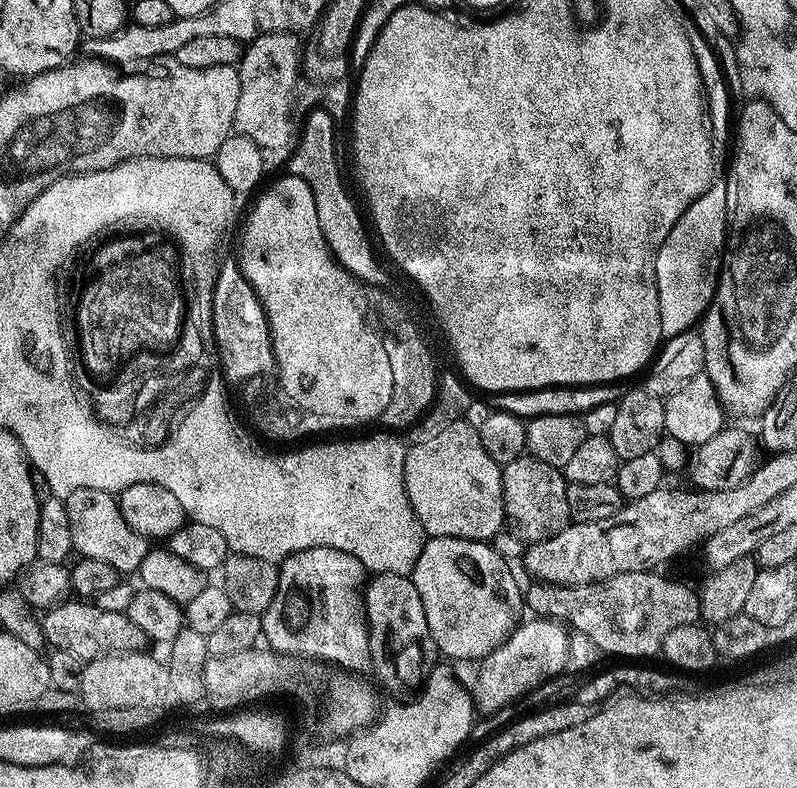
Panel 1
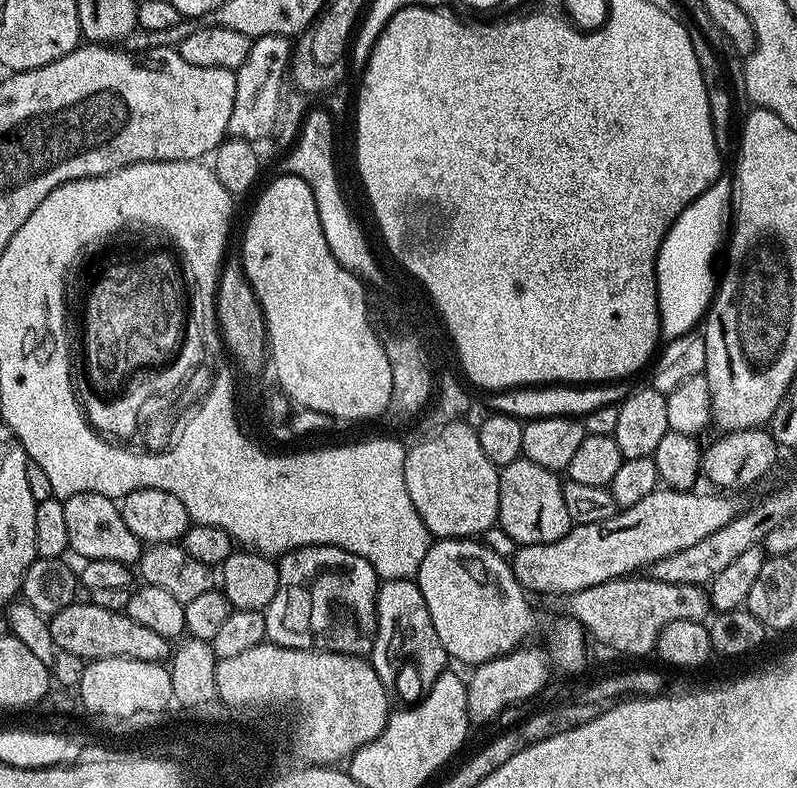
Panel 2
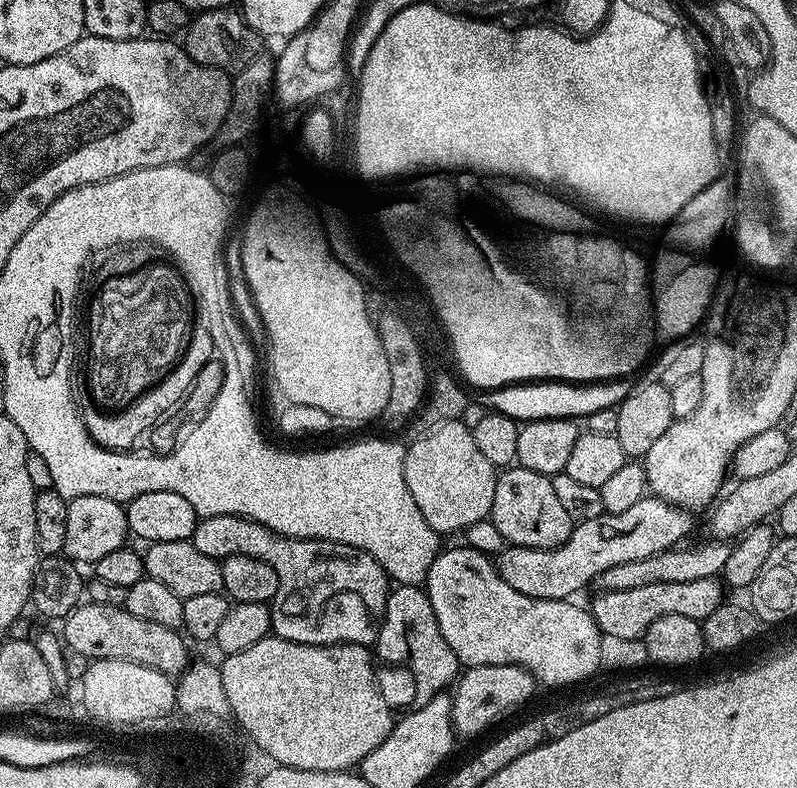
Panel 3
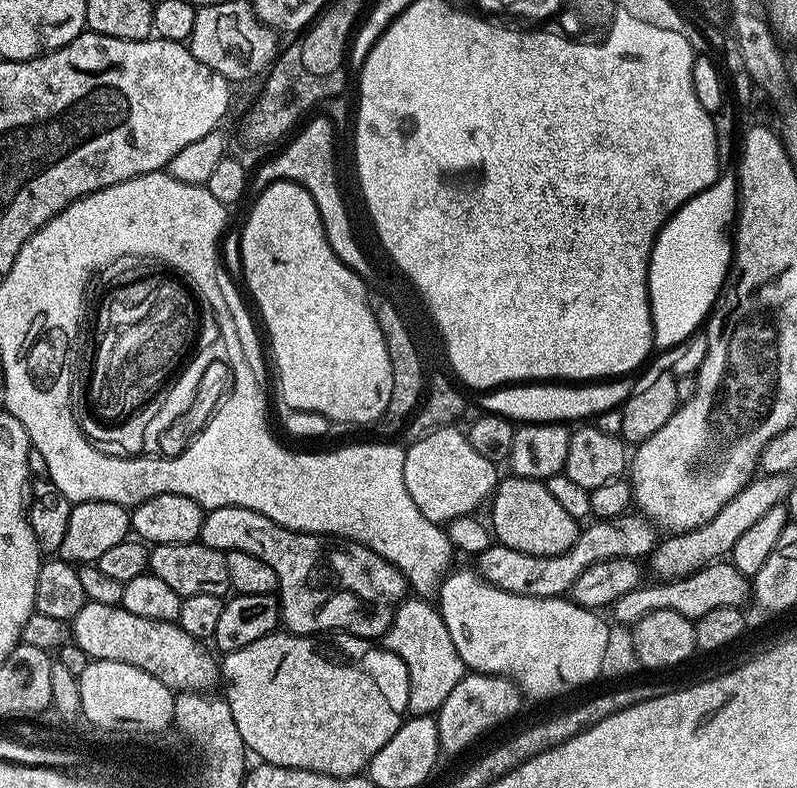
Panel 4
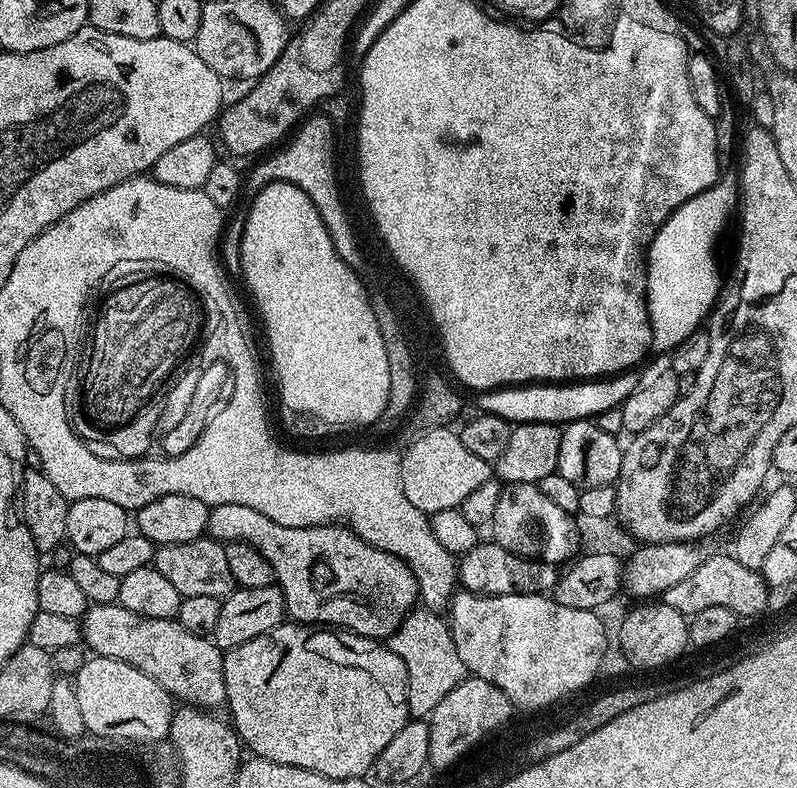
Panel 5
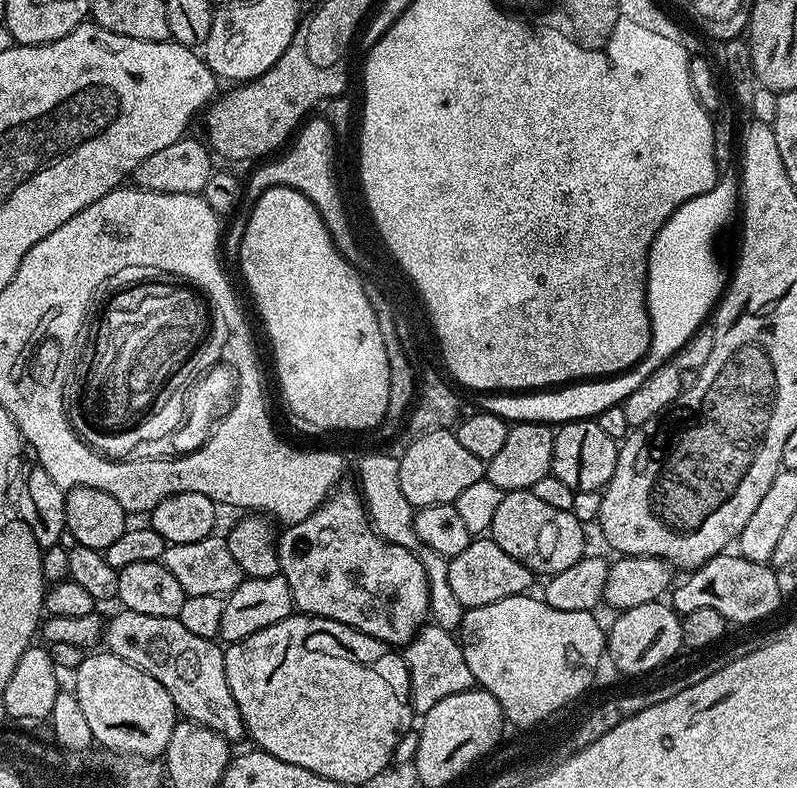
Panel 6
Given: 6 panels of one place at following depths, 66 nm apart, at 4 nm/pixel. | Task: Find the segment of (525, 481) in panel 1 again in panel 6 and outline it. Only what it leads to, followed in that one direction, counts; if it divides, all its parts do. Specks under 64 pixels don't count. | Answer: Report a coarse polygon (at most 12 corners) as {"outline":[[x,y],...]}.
{"outline":[[535,490],[501,495],[490,539],[537,577],[586,555],[585,525]]}

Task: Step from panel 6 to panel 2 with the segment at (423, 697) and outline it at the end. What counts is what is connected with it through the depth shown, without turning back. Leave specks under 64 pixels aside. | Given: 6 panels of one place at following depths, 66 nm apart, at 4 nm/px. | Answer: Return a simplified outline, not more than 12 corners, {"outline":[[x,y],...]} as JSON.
{"outline":[[415,579],[376,590],[370,663],[411,658],[426,686],[450,664]]}

